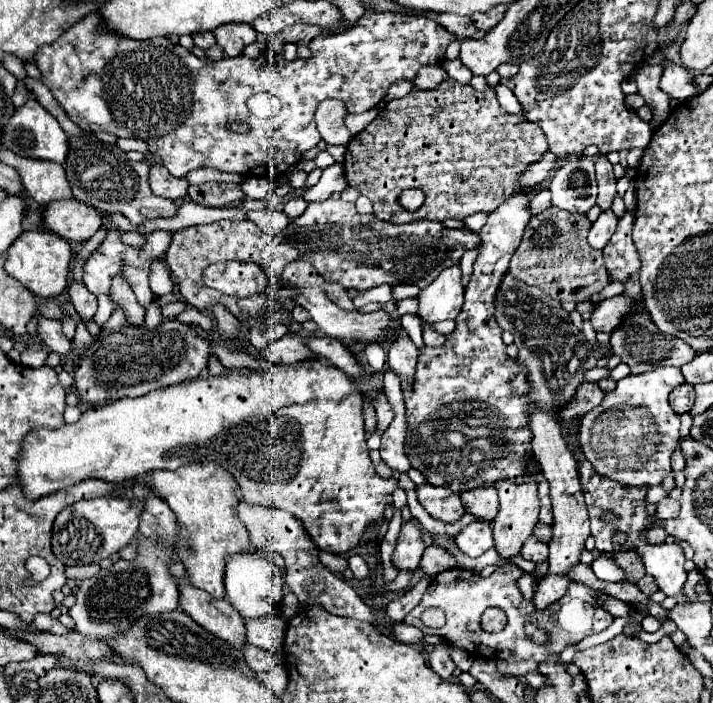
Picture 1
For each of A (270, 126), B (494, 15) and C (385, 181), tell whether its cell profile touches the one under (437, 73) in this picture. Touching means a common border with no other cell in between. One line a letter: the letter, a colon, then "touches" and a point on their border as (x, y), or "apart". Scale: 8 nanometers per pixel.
A: touches (425, 66)
B: apart
C: touches (430, 88)

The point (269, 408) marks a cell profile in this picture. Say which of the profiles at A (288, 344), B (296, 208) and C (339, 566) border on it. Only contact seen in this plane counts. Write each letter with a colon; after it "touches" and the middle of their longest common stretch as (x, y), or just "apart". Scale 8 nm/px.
A: touches (293, 364)
B: apart
C: touches (332, 552)

